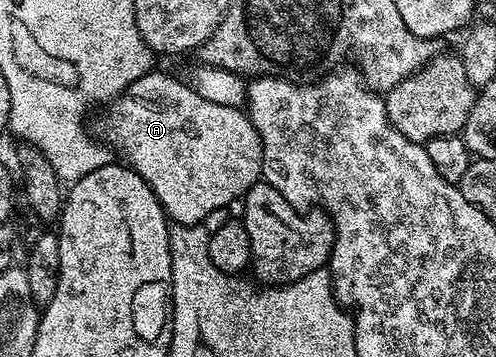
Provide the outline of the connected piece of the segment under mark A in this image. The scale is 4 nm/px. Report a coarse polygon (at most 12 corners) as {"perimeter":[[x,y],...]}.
{"perimeter":[[140,76],[102,134],[167,219],[201,225],[261,179],[241,107]]}

